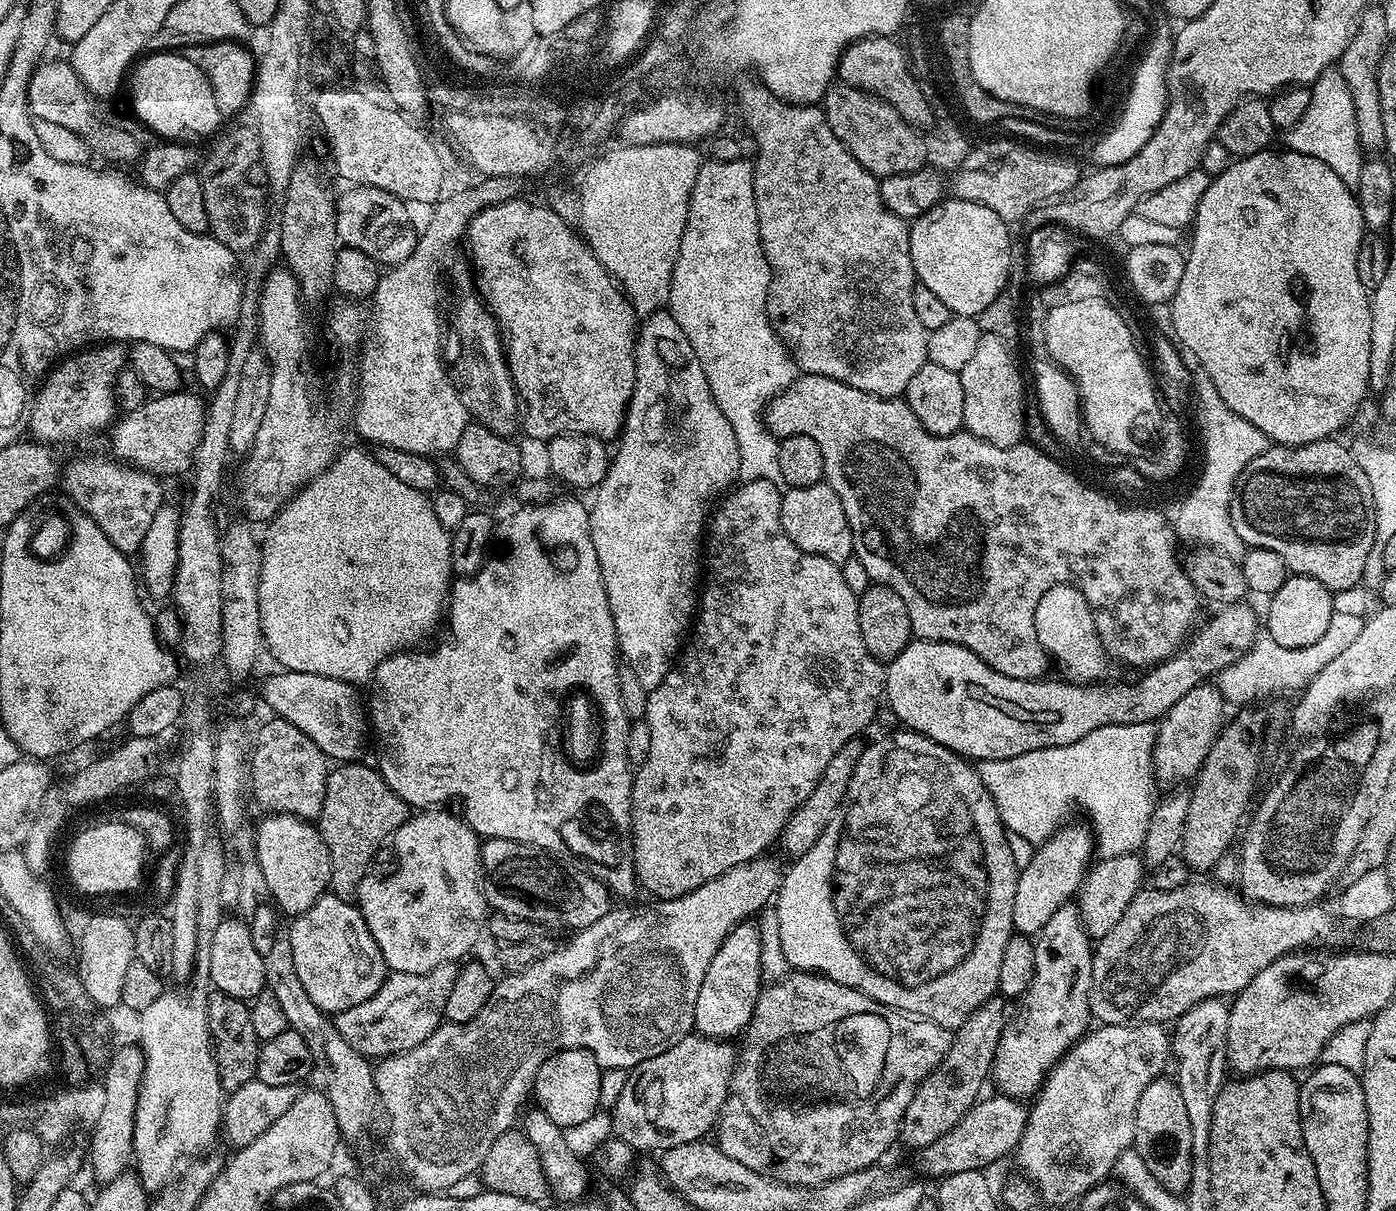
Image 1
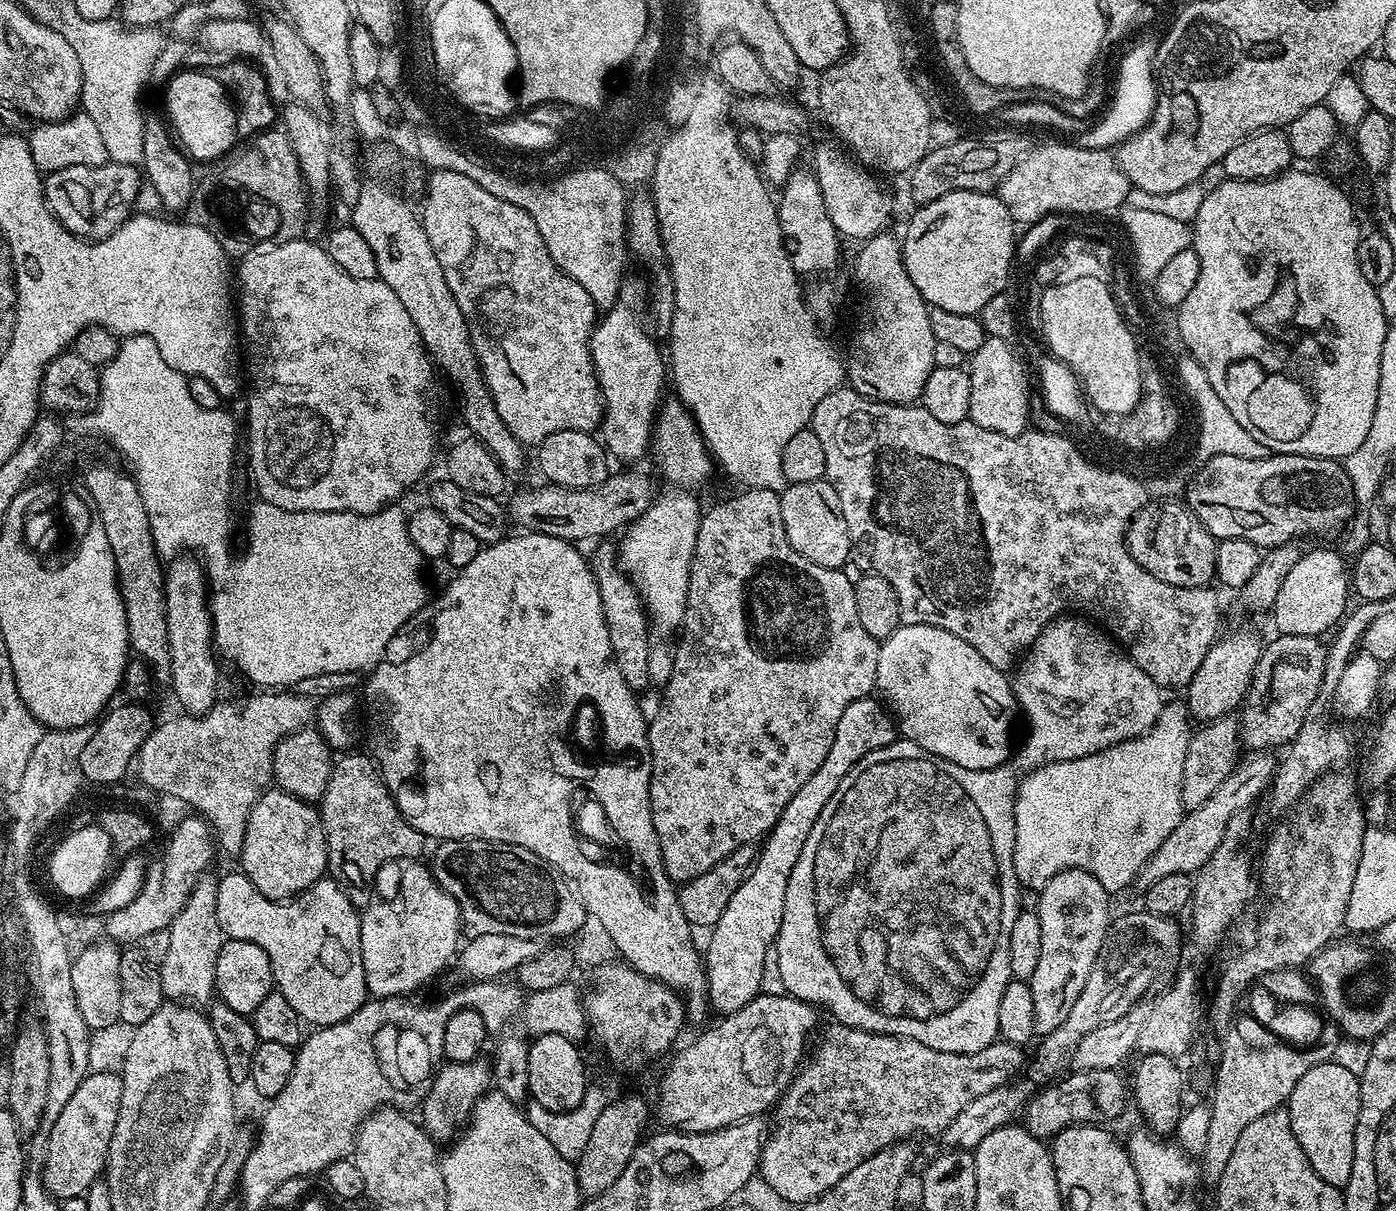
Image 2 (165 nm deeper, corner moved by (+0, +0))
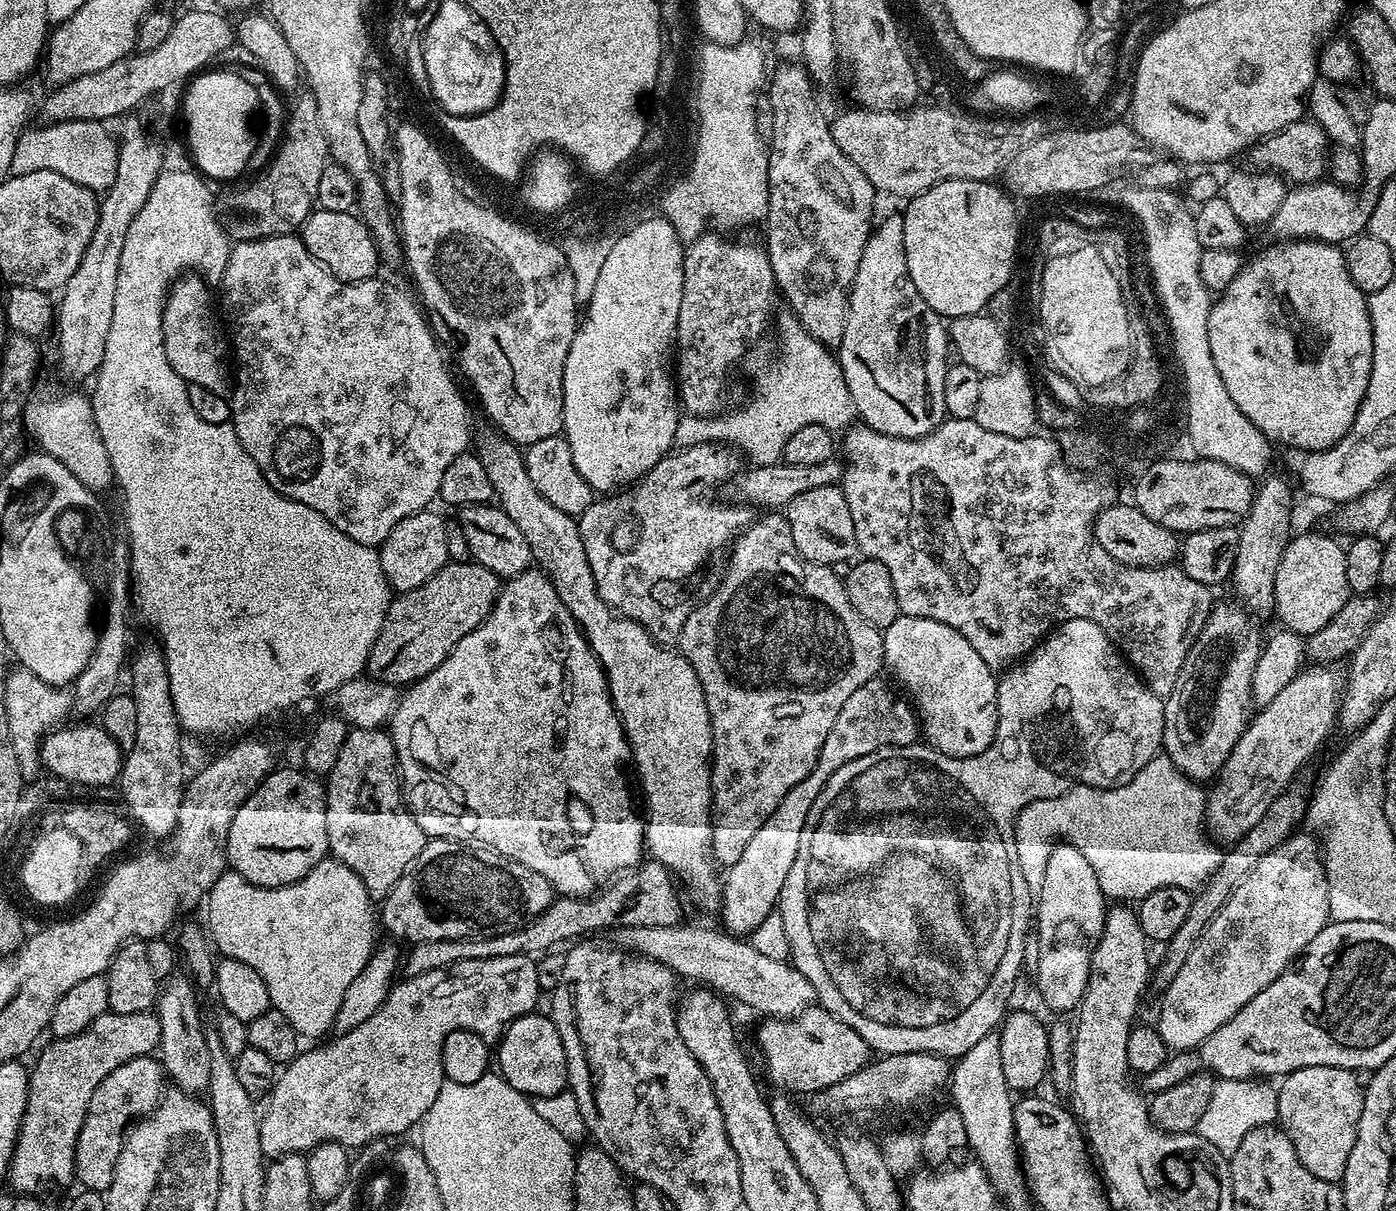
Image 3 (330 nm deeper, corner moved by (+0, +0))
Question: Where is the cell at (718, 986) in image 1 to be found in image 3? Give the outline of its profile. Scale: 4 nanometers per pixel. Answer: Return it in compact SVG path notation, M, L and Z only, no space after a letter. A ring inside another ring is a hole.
M877 678L866 682L866 686L858 686L858 690L846 698L830 734L826 734L826 742L822 742L814 770L810 770L810 774L806 774L806 778L802 778L802 782L798 782L798 786L794 786L794 790L778 802L778 810L762 822L758 834L750 838L742 858L727 869L728 876L726 872L722 880L720 912L724 914L723 927L729 933L740 938L747 937L762 926L770 913L777 911L782 886L786 886L786 874L790 874L790 866L794 866L794 858L798 858L798 846L808 825L808 815L818 802L818 794L822 794L826 782L830 782L830 778L834 778L846 762L854 762L854 758L874 754L883 748L905 748L917 743L922 732L917 713L913 705L889 684L884 678Z

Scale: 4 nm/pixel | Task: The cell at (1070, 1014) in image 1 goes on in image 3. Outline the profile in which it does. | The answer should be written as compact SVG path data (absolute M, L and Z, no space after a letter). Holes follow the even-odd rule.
M1063 842L1057 843L1050 858L1046 858L1046 874L1034 904L1034 988L1050 1011L1071 1013L1079 1009L1080 1000L1086 994L1086 982L1090 978L1092 951L1104 933L1107 916L1106 897L1098 882L1098 874L1094 874L1094 866L1086 862L1082 850Z

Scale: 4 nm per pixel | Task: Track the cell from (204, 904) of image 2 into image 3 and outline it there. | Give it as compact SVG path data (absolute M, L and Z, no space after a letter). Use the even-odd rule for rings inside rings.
M181 974L171 977L165 985L166 990L159 995L156 1013L159 1018L160 1047L158 1058L164 1067L167 1077L176 1082L179 1091L189 1095L205 1093L209 1086L210 1054L207 1033L202 1028L200 1010L196 1000L193 981Z

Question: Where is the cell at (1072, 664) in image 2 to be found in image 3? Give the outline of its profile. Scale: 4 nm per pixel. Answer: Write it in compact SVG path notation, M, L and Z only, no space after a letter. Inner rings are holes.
M1074 618L1064 624L1057 624L1054 631L1047 638L1040 641L1031 652L1028 653L1023 662L1017 662L1007 669L996 681L996 705L998 706L998 722L996 723L996 736L992 739L992 744L986 751L977 756L967 756L957 760L955 756L947 756L936 751L931 746L923 746L919 743L911 744L905 748L883 748L874 754L866 754L862 758L854 758L854 762L846 762L830 782L818 794L818 802L808 815L808 825L804 828L802 842L798 846L798 858L794 858L794 866L790 866L790 874L786 874L786 886L782 886L782 894L778 901L778 911L782 922L786 926L786 938L790 938L790 950L788 955L790 963L797 968L802 975L806 976L810 986L816 991L816 999L819 1007L824 1008L832 1016L837 1016L846 1026L858 1030L869 1048L880 1054L891 1054L894 1052L937 1052L939 1056L949 1058L959 1058L970 1050L976 1042L986 1038L991 1032L997 1031L998 1025L1003 1021L1009 1011L1007 998L1010 997L1010 990L1014 982L1022 975L1022 967L1026 964L1026 954L1016 952L1016 940L1008 940L1008 836L1016 836L1016 820L1020 816L1021 810L1039 800L1061 796L1063 792L1068 792L1078 784L1089 784L1091 788L1117 788L1126 782L1130 782L1150 762L1154 757L1161 755L1164 743L1164 700L1155 696L1148 685L1140 679L1127 659L1118 651L1112 639L1094 622L1086 618Z

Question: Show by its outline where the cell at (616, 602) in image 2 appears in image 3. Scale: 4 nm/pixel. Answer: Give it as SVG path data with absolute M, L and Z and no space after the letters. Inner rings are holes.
M695 444L695 446L683 450L673 450L660 459L648 471L648 475L643 480L625 487L615 494L593 499L592 505L578 517L580 533L582 534L582 546L586 546L586 562L590 562L590 574L594 574L594 582L602 602L606 602L611 606L613 612L624 616L627 620L638 622L659 644L672 646L679 641L682 626L686 626L686 618L690 618L690 614L695 610L697 604L716 593L716 587L724 579L730 549L736 537L742 535L752 525L754 512L751 507L739 502L719 504L718 501L712 500L716 487L723 480L731 481L741 471L742 466L740 466L740 463L742 463L741 457L733 449L723 444Z

